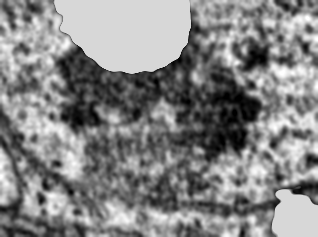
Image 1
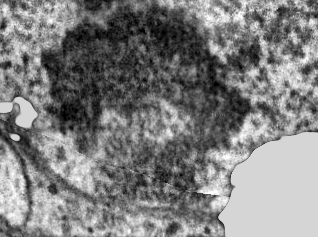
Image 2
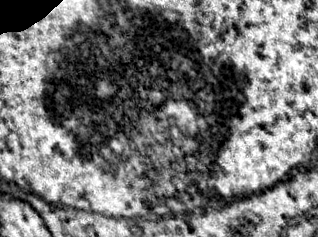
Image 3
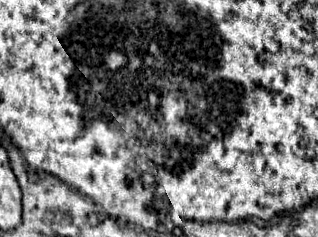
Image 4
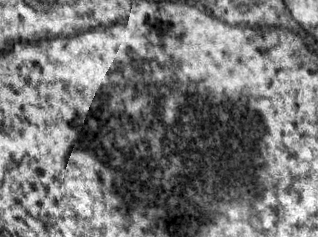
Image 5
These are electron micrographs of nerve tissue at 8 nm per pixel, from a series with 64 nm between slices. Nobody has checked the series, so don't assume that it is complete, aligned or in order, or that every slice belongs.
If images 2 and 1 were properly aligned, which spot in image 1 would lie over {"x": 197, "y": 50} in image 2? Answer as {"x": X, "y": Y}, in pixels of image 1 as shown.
{"x": 206, "y": 54}

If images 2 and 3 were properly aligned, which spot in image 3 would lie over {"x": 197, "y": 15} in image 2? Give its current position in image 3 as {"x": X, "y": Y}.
{"x": 169, "y": 9}

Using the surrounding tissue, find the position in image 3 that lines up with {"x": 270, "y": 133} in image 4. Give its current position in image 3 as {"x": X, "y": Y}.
{"x": 275, "y": 86}

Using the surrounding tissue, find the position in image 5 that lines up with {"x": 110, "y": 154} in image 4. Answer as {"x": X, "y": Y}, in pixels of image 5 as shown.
{"x": 210, "y": 69}

